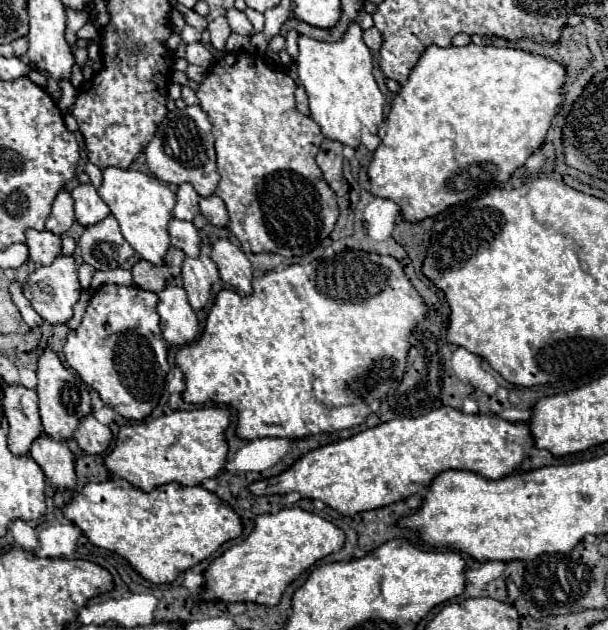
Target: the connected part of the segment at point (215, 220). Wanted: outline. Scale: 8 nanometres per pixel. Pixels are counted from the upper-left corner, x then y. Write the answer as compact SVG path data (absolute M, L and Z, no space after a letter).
M209 196L209 198L201 198L199 200L201 206L201 214L207 218L209 224L213 226L221 226L225 228L229 224L229 216L227 216L227 208L221 202L219 196Z

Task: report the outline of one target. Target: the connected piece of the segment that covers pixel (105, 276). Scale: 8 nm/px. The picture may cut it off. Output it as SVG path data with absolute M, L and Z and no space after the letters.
M115 268L109 272L95 272L93 280L91 280L91 288L97 288L101 284L119 284L119 286L127 284L127 286L131 286L133 278L131 278L131 272L123 270L123 268Z

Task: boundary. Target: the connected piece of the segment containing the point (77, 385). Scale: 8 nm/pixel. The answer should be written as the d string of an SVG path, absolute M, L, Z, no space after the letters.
M45 350L37 362L37 394L39 394L39 410L43 420L43 432L53 440L67 442L73 438L79 422L91 414L91 398L87 386L77 378L75 372L67 370L53 350Z

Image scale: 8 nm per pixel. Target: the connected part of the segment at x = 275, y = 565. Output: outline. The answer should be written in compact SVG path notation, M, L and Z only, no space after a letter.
M285 508L277 514L261 514L247 540L231 546L205 570L205 600L257 602L275 606L285 588L309 570L317 560L341 550L345 532L333 522L303 508Z

